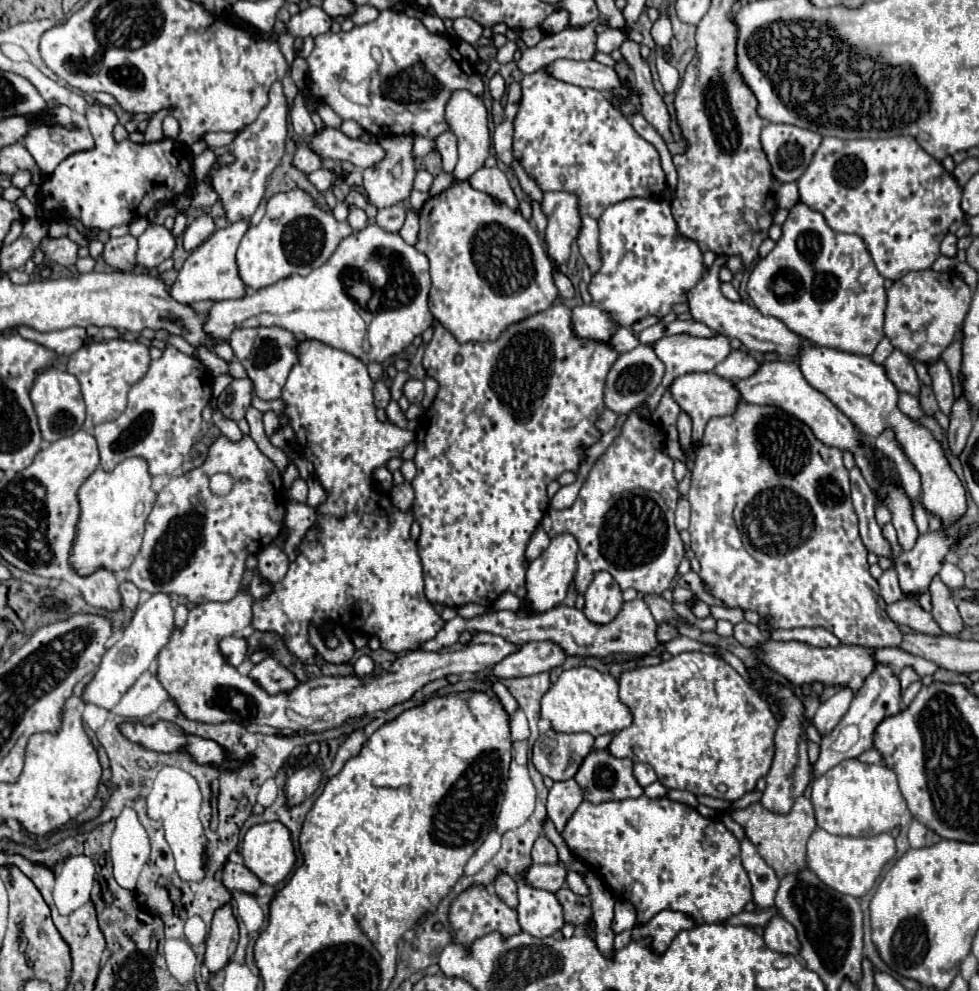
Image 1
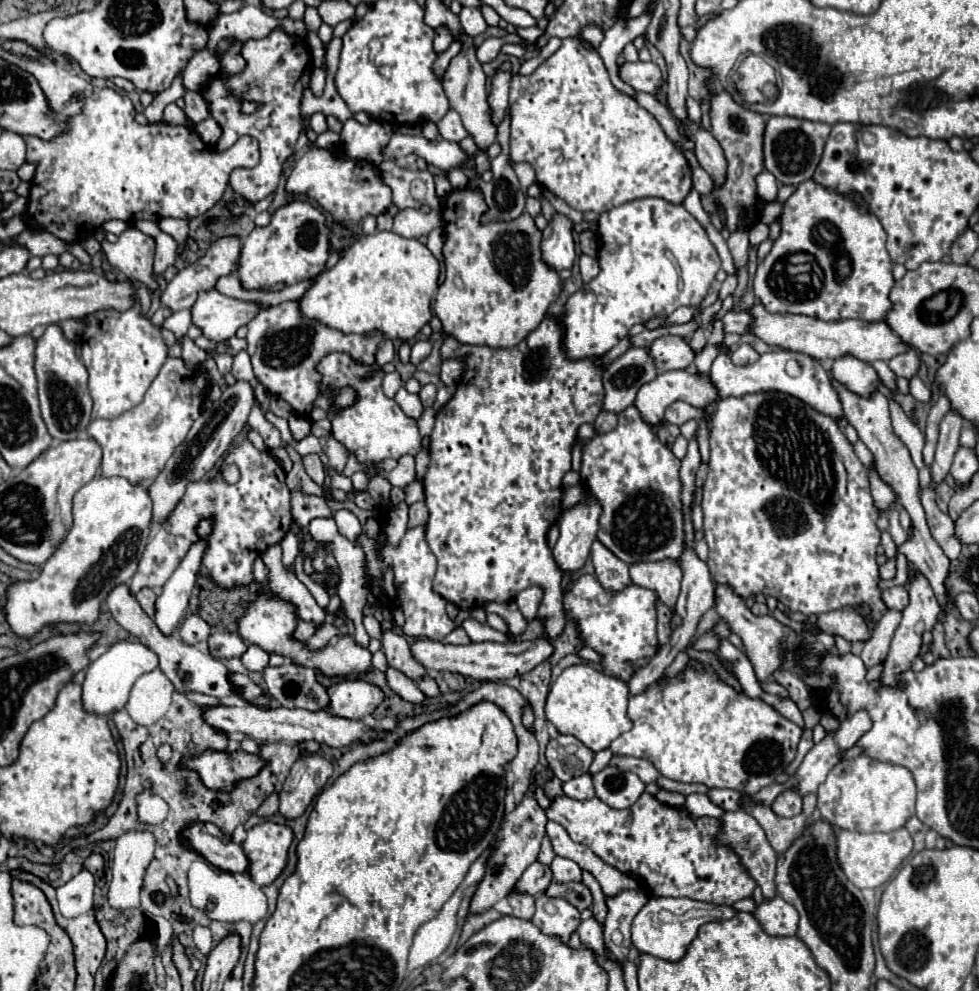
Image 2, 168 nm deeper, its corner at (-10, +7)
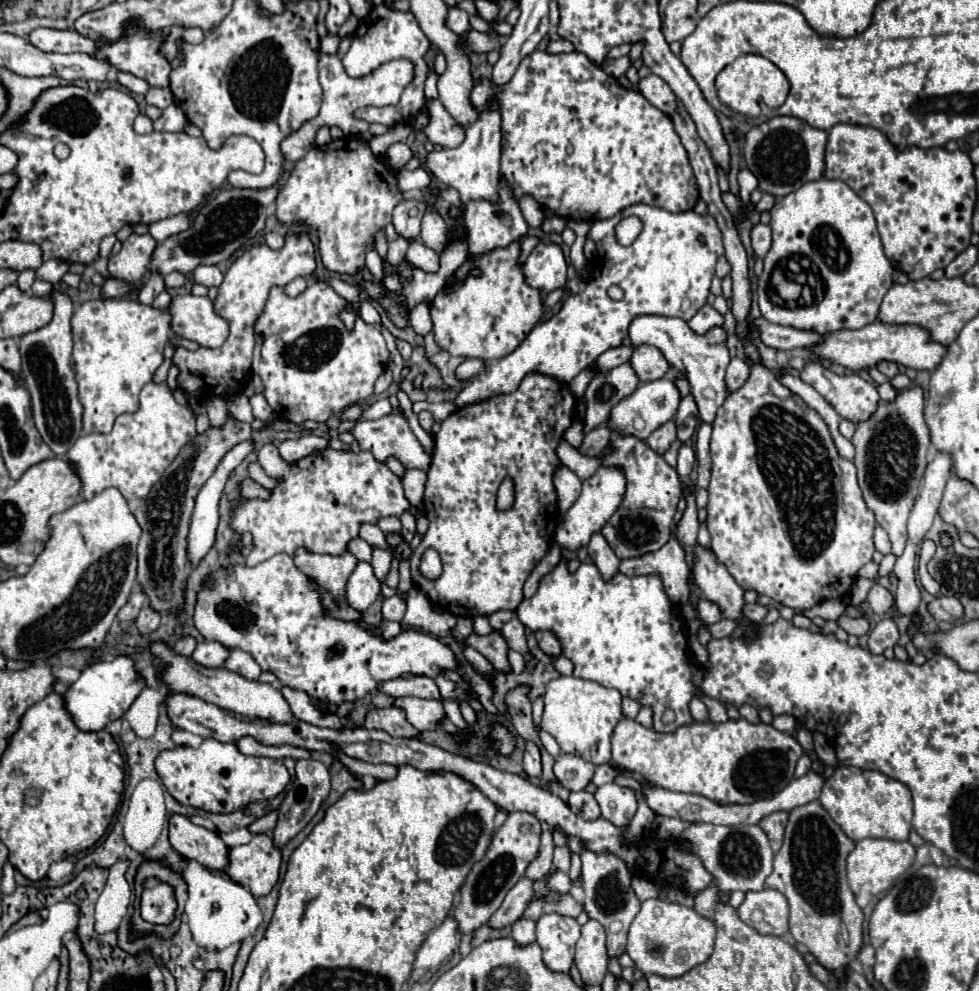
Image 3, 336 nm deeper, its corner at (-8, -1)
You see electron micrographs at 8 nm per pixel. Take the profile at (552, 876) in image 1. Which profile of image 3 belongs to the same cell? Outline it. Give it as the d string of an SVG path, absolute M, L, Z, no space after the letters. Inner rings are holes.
M520 878L518 884L506 894L502 906L490 916L488 926L502 930L502 928L514 924L518 918L522 918L522 912L530 900L532 900L532 880Z

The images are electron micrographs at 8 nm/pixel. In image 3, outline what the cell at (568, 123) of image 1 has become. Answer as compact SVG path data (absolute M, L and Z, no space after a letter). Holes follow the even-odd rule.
M534 50L520 62L510 82L498 86L488 78L478 78L470 92L470 102L478 112L484 110L486 88L490 88L490 98L498 102L502 116L500 128L506 146L502 146L500 174L516 200L532 196L556 216L570 220L612 218L622 208L638 202L668 212L684 212L700 200L686 148L674 130L672 118L652 106L638 90L624 88L614 76L604 74L582 52L550 54Z

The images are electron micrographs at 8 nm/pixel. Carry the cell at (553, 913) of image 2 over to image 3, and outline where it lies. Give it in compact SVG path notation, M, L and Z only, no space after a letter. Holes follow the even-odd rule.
M544 914L536 922L536 936L542 948L542 960L552 972L570 974L574 964L574 946L580 938L580 924L574 918Z

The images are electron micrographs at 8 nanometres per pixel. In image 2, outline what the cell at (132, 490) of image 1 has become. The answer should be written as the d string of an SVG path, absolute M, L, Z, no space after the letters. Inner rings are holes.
M122 476L92 478L86 486L82 486L74 494L74 528L70 530L66 540L58 546L54 556L42 566L40 576L36 580L18 582L8 588L8 602L4 610L12 632L16 632L18 636L32 636L42 626L54 622L92 624L98 618L100 602L104 602L106 594L114 586L128 582L136 572L138 560L148 542L150 524L152 524L152 500L144 484L132 484Z

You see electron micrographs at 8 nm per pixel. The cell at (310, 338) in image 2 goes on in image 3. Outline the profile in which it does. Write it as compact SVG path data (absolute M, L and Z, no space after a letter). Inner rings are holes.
M312 282L296 298L286 296L282 286L274 286L270 290L266 310L256 322L256 348L252 370L262 378L264 396L276 418L296 424L302 424L306 420L326 422L332 414L342 412L346 406L374 394L374 382L384 372L390 352L380 330L374 324L366 324L360 316L356 318L354 330L346 330L344 322L338 318L338 314L346 308L348 300L338 296L334 288L326 282Z

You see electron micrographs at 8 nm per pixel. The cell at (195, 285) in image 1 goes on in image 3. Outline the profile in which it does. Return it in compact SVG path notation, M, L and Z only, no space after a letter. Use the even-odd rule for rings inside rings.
M90 300L84 302L72 314L72 336L74 336L74 376L78 384L78 398L84 406L82 424L86 434L108 434L116 416L126 412L136 412L136 400L140 388L148 384L156 368L164 362L164 346L168 342L166 332L170 330L170 320L166 310L154 310L142 306L134 300Z

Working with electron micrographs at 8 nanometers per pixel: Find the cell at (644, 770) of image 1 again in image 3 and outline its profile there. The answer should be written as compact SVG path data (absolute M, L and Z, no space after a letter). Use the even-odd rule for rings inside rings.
M602 764L602 766L596 766L596 772L594 772L592 782L594 782L596 786L602 786L602 784L612 782L616 776L618 776L618 770L616 770L612 764Z

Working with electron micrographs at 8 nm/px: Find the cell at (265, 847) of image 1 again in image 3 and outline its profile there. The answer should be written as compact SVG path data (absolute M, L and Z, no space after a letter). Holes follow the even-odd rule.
M254 834L248 844L230 848L226 874L228 874L234 882L246 886L254 896L266 896L266 894L270 894L270 890L272 890L274 884L278 882L280 862L282 862L282 854L280 854L280 850L274 846L272 838L270 838L268 834Z

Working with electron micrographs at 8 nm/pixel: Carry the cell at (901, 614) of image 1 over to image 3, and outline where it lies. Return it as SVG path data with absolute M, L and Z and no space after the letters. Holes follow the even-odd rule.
M874 584L868 592L868 604L876 614L888 614L894 606L894 598L882 584Z

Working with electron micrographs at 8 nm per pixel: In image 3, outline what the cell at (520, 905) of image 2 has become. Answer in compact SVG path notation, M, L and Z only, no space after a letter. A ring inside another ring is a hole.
M516 920L512 924L512 940L518 944L518 946L528 946L532 942L536 942L536 924L532 920Z

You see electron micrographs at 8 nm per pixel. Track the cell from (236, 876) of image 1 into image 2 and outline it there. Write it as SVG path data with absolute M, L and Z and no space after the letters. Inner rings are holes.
M192 824L184 834L184 844L200 852L210 864L224 872L248 872L248 858L242 846L234 844L214 824Z

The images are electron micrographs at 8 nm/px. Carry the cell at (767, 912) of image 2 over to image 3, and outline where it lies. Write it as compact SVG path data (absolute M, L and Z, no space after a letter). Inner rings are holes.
M774 888L746 892L738 916L760 934L784 936L788 932L788 902Z

